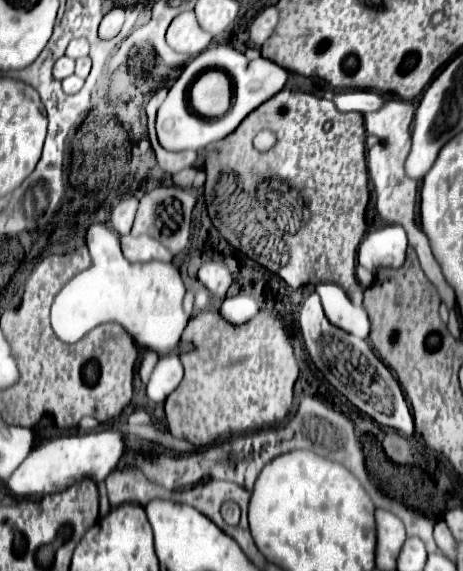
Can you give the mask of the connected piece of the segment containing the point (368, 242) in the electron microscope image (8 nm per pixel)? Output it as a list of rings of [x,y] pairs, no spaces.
[[[397,224],[383,226],[371,230],[363,238],[357,262],[367,270],[387,268],[387,266],[399,268],[405,262],[407,248],[408,239],[402,226]]]

